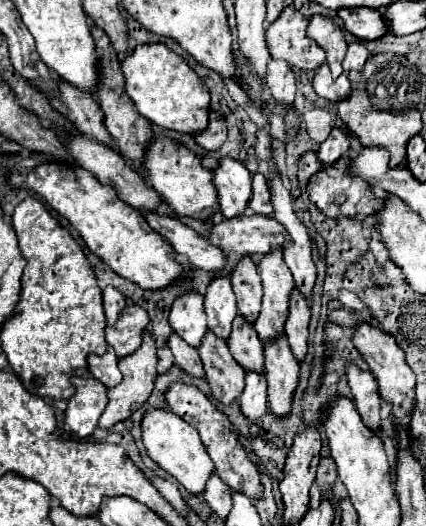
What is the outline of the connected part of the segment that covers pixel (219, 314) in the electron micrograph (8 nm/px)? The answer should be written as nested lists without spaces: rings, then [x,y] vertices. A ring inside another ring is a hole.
[[[216,277],[208,285],[204,307],[206,307],[206,315],[208,315],[208,329],[216,337],[228,341],[232,321],[238,315],[232,283],[228,277]]]

